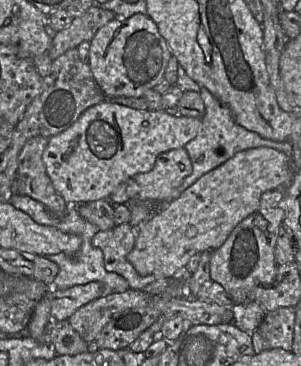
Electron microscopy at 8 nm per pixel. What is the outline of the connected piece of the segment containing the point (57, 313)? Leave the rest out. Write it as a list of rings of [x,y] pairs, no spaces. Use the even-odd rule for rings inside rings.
[[[98,281],[76,285],[65,290],[49,287],[44,298],[51,303],[52,320],[68,320],[79,308],[105,295],[105,286]]]

